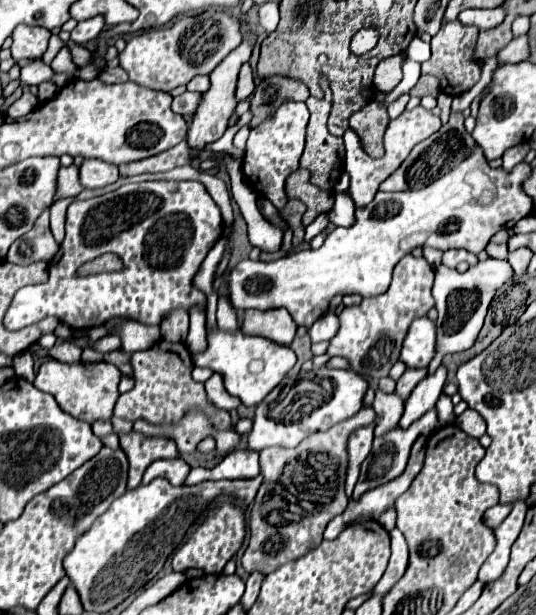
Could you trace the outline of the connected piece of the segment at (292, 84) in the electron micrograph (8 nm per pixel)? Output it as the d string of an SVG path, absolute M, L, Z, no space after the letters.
M270 76L264 78L254 94L252 94L252 126L260 124L262 120L270 118L272 112L286 100L296 100L296 102L304 102L310 96L306 84L302 84L300 80L288 78L288 76Z

